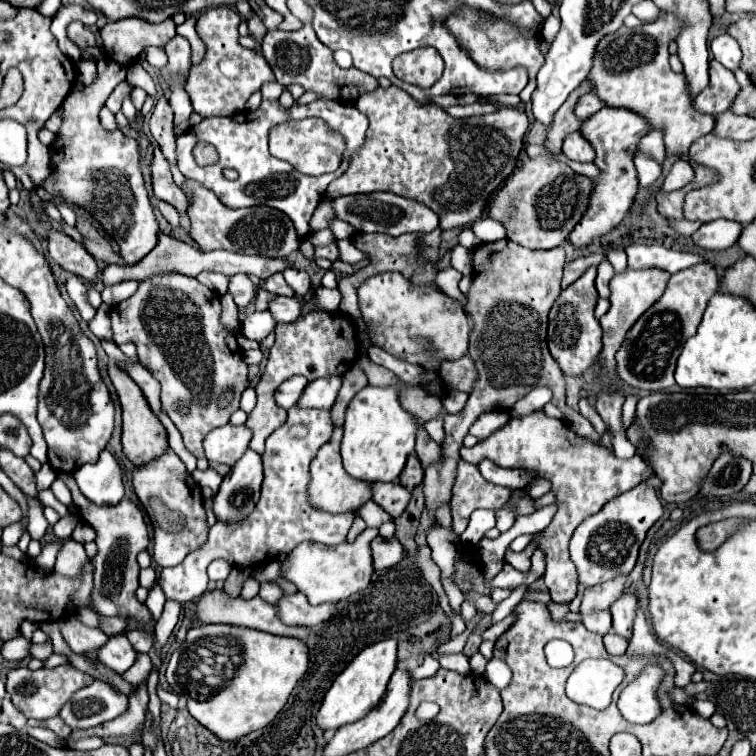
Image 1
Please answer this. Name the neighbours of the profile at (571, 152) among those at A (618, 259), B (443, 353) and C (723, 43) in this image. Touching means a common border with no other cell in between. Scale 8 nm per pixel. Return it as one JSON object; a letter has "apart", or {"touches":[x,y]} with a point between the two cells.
{"A":"apart","B":"apart","C":"apart"}

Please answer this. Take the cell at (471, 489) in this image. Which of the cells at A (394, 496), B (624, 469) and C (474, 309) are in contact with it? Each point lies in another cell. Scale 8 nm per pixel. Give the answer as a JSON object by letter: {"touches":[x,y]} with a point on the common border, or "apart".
{"A":"apart","B":{"touches":[467,462]},"C":{"touches":[454,480]}}

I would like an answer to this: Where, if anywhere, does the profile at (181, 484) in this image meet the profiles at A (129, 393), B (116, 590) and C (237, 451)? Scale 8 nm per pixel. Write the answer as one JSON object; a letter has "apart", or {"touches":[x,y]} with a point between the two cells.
{"A":{"touches":[152,460]},"B":{"touches":[138,503]},"C":"apart"}

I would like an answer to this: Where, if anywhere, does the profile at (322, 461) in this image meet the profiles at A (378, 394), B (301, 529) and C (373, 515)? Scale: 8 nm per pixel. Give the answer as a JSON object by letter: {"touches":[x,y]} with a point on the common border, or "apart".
{"A":{"touches":[343,465]},"B":{"touches":[309,481]},"C":{"touches":[362,504]}}

